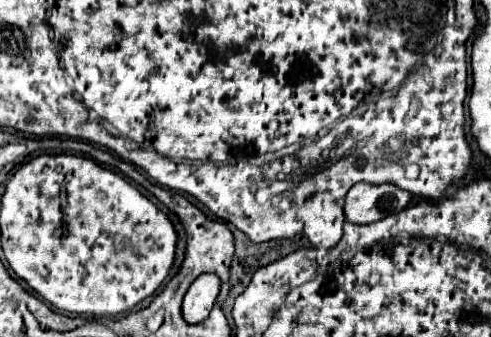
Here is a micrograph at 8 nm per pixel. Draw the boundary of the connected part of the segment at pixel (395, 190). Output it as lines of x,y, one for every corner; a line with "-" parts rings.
357,183
345,195
345,219
349,223
373,223
387,215
399,213
411,201
411,193
397,185

